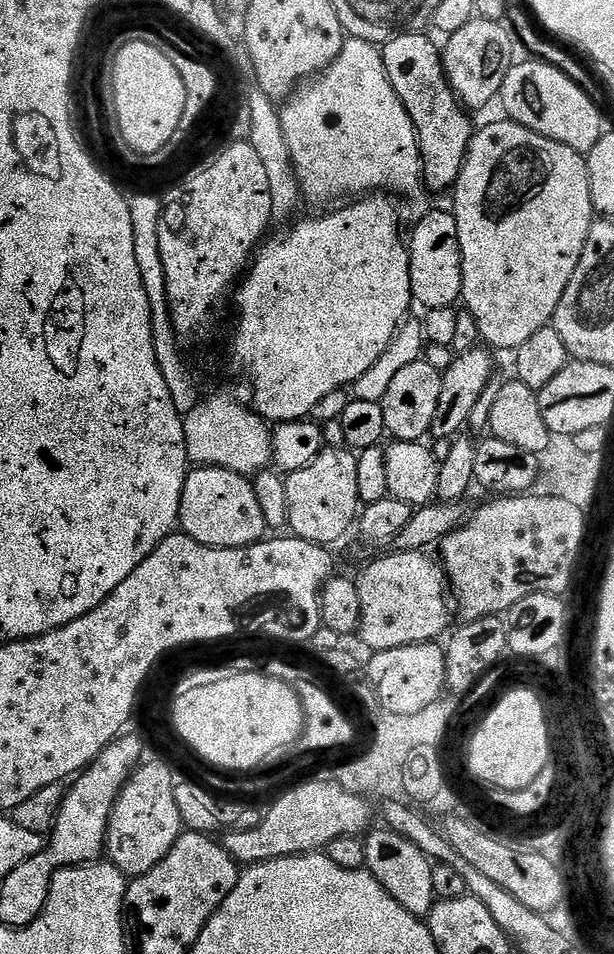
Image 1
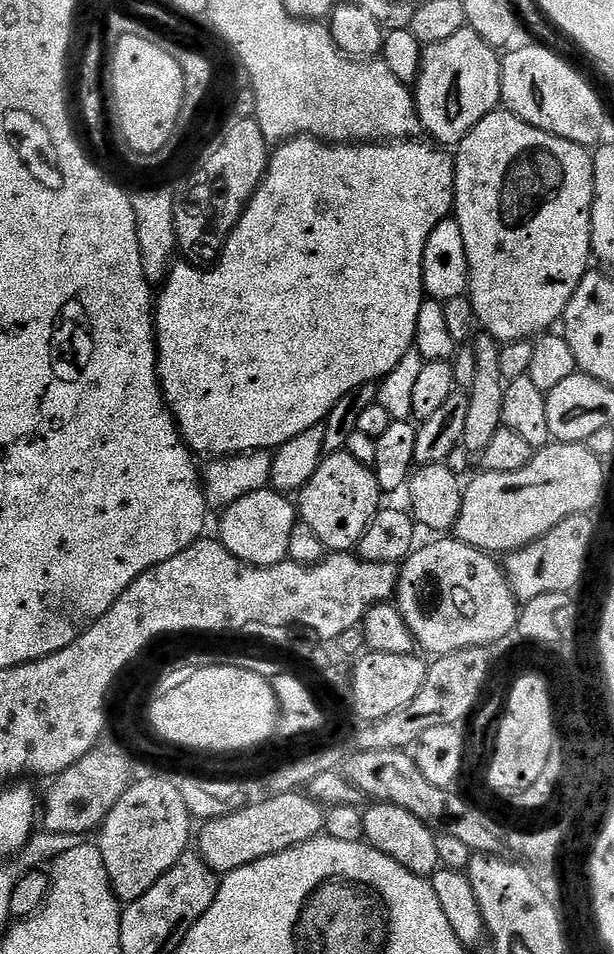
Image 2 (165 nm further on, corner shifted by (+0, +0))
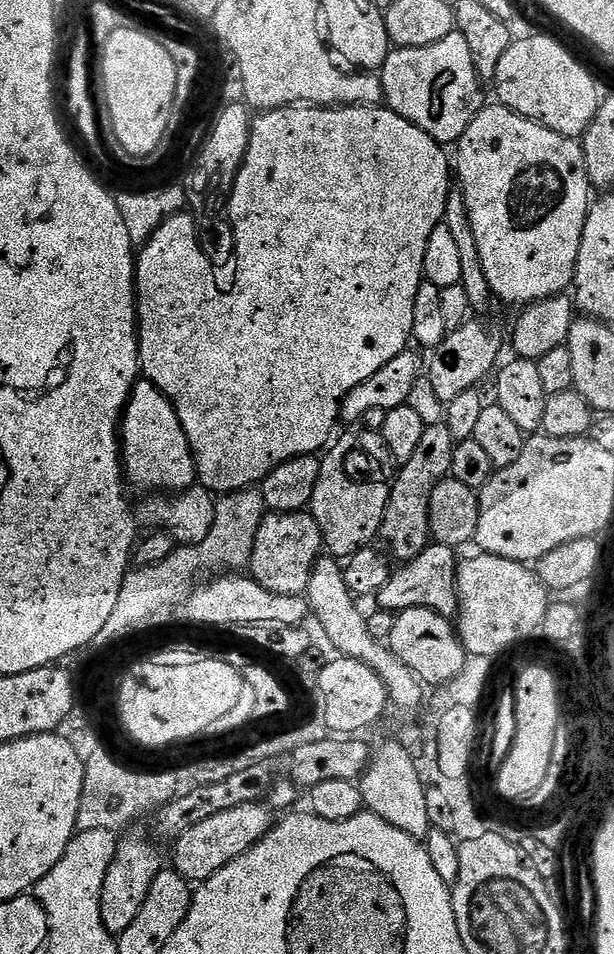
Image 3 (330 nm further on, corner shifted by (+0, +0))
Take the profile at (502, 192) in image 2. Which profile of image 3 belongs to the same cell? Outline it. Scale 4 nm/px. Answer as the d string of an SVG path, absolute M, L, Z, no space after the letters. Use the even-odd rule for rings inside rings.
M485 106L466 126L462 138L455 145L454 172L458 177L458 188L464 192L466 209L469 210L470 224L473 226L474 239L478 242L478 258L482 258L482 271L486 274L486 282L490 282L490 290L497 301L505 300L508 304L527 306L538 300L550 299L567 293L576 279L576 263L578 250L582 246L582 230L586 226L586 218L590 207L588 195L594 192L594 185L588 179L588 167L584 161L584 150L579 139L563 136L546 126L512 112L503 106Z

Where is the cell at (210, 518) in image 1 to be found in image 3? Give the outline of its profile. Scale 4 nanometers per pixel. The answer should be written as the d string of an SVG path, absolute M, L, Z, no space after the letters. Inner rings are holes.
M311 511L268 512L260 523L260 533L256 536L250 575L274 594L304 596L310 586L310 574L324 551L324 539Z

